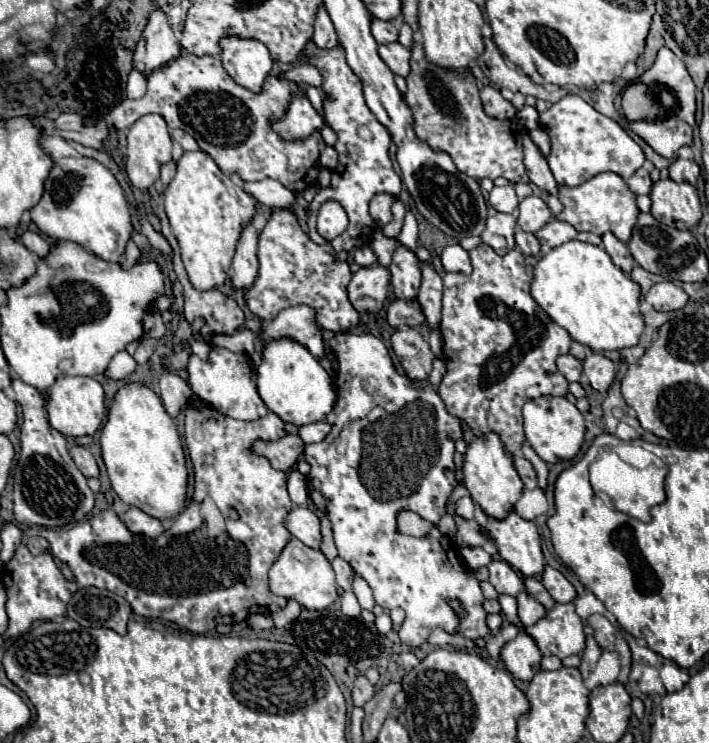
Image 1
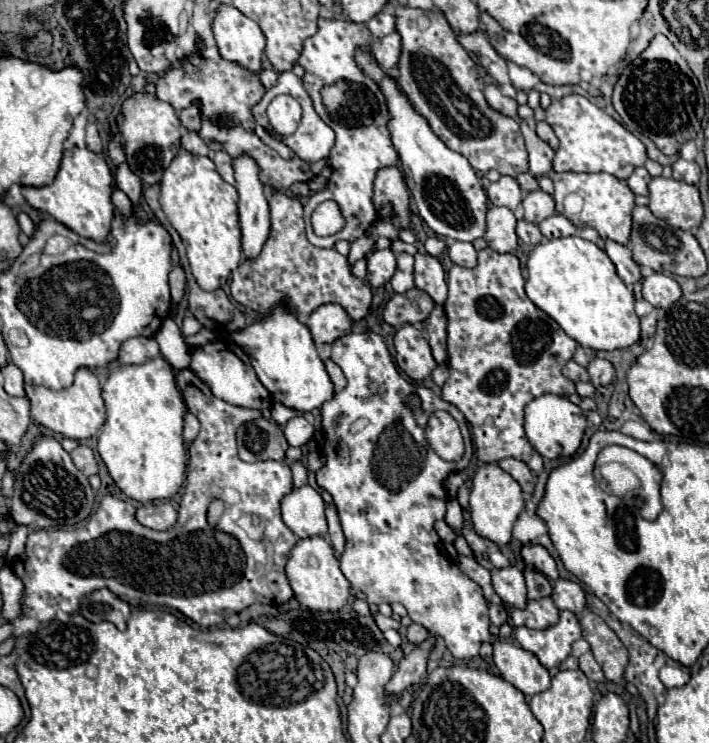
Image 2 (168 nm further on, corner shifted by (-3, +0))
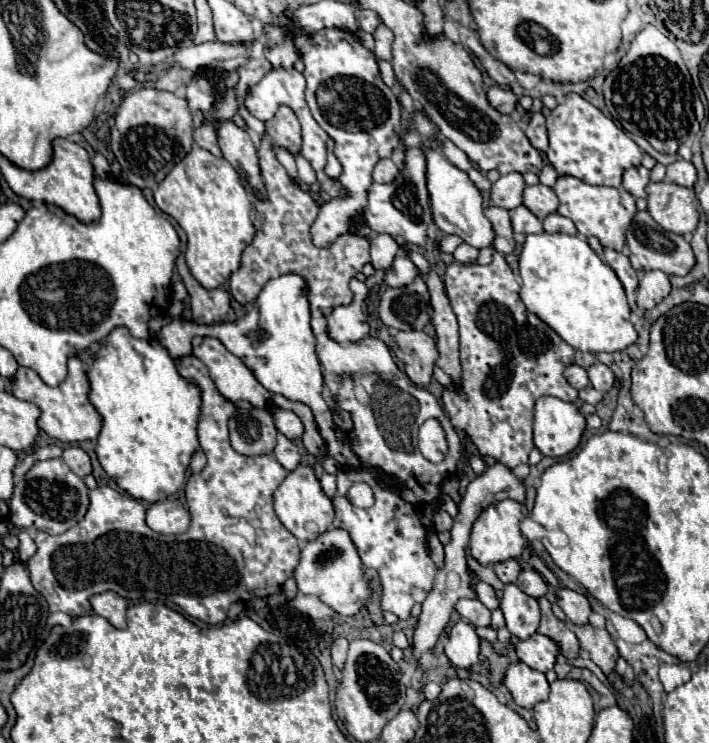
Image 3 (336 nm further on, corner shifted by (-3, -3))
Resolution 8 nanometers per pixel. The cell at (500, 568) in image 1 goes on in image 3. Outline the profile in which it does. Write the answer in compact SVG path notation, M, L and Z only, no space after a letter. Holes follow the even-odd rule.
M515 583L505 585L501 611L505 615L507 629L519 639L531 637L539 627L539 615L541 613L539 613L537 599L519 591L519 587Z

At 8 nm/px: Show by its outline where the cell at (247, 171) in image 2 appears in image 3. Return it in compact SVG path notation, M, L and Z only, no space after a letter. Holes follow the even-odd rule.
M225 121L225 123L219 123L217 135L219 135L219 147L223 151L223 157L231 163L231 167L243 179L251 179L251 187L255 187L255 191L263 195L263 177L259 175L259 157L249 133L239 129L235 123Z

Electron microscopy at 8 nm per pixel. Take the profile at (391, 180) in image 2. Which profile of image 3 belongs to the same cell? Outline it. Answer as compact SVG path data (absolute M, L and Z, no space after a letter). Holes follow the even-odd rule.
M381 159L373 169L375 183L393 183L397 175L399 175L399 169L391 159Z

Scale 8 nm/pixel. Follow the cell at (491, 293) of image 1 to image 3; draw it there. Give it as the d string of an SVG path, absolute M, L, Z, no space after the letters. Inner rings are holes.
M493 253L489 265L479 263L453 263L445 273L445 291L451 301L453 313L459 321L459 359L461 359L461 383L443 389L445 411L451 417L455 429L465 431L475 443L479 455L493 457L499 463L515 469L529 461L533 445L533 405L543 395L553 395L563 401L575 401L577 389L567 383L563 369L573 363L575 349L567 345L547 323L529 313L519 297L519 283L501 253Z

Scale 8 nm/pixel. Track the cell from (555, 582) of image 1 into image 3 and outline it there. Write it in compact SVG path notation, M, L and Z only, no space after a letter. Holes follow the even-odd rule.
M559 589L557 591L557 605L563 609L567 619L575 625L585 625L591 613L591 605L583 593L577 593L573 589Z

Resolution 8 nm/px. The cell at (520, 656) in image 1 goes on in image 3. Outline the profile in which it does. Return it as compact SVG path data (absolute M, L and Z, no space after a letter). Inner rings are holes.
M521 661L511 663L507 667L503 683L511 691L513 701L525 709L531 709L535 703L545 701L549 697L549 683L545 675L527 667Z

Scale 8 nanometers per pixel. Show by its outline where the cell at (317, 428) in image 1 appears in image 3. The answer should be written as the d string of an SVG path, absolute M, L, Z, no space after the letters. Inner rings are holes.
M279 409L273 415L273 421L275 421L277 431L283 433L287 439L301 439L303 437L303 423L301 423L301 419L293 411Z

